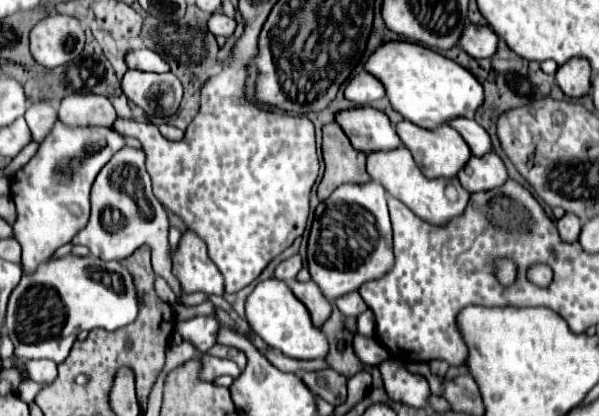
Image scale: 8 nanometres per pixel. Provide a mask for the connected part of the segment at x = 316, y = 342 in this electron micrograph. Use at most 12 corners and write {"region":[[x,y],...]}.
{"region":[[284,281],[256,285],[246,319],[292,359],[330,351]]}

